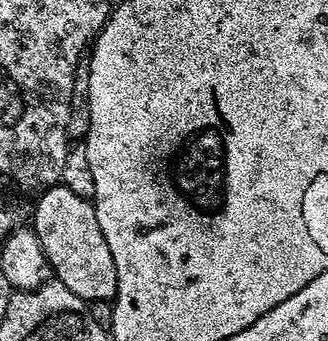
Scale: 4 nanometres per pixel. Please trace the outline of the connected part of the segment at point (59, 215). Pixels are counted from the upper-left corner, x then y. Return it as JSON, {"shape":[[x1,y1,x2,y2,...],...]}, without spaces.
{"shape":[[58,183,44,191,35,204,34,239,45,254,47,267,77,298,88,302,111,302,118,291,117,266,109,254,107,236,101,234,94,203,77,198,73,190]]}

